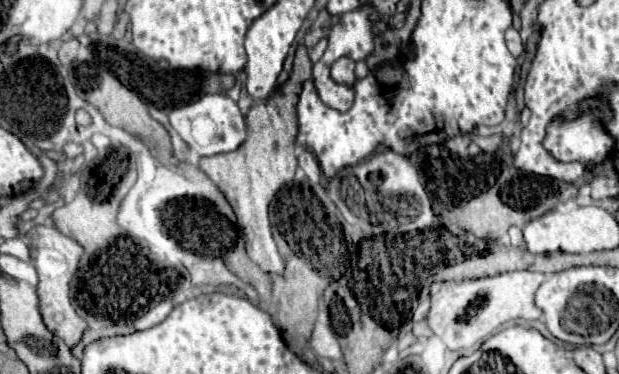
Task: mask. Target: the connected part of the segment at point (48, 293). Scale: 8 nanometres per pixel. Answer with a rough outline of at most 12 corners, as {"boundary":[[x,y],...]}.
{"boundary":[[33,226],[45,326],[73,348],[89,324],[69,300],[83,248],[55,226]]}

